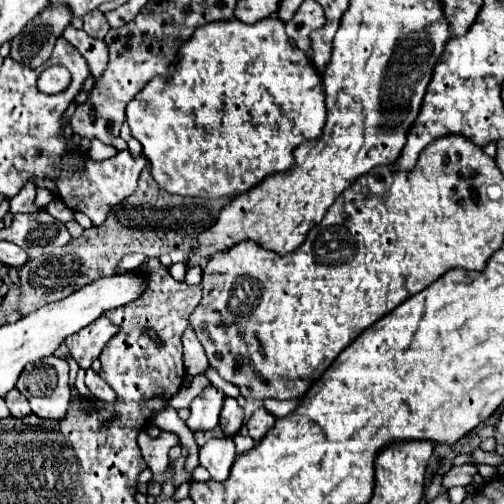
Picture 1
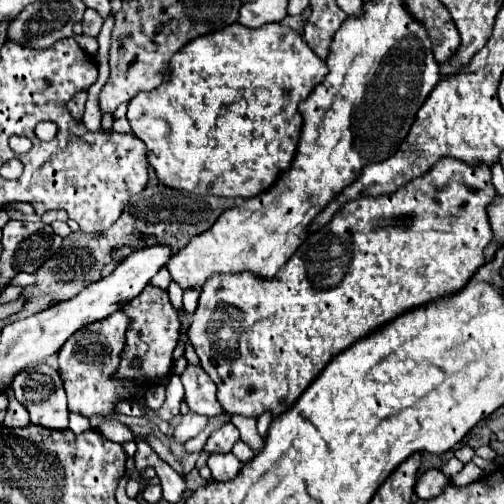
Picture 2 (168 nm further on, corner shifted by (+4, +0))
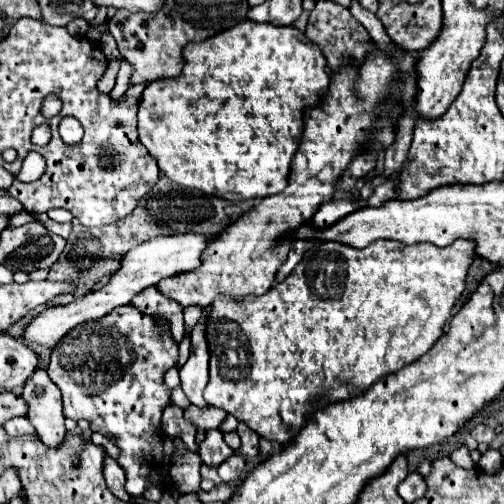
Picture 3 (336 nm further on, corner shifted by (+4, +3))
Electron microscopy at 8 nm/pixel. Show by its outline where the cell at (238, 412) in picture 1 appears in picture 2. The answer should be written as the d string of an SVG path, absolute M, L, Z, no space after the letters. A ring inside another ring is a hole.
M228 422L228 424L224 424L218 432L214 432L208 438L208 442L204 446L204 452L206 454L226 454L226 452L232 450L232 446L234 446L236 440L238 440L236 426L232 422Z

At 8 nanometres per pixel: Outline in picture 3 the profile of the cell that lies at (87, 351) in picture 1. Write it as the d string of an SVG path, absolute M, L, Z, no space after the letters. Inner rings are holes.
M132 305L118 307L102 319L88 321L72 329L72 333L66 333L60 345L52 349L48 375L62 391L64 415L74 421L88 419L92 431L98 431L106 437L116 437L116 445L122 449L118 463L128 475L126 491L132 497L140 497L142 489L150 485L150 479L144 473L168 473L168 465L172 463L174 445L172 439L162 433L160 417L164 407L170 405L170 391L162 387L162 379L164 373L172 365L176 365L176 361L178 361L178 345L174 343L170 331L166 329L164 337L164 329L158 327L152 321L152 317L144 315Z

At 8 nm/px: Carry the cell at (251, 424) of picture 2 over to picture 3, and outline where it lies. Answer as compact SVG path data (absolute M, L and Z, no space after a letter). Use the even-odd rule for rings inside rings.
M242 421L238 423L238 435L242 439L242 447L240 447L240 455L244 457L256 457L260 453L260 447L258 447L258 441L260 441L260 435L256 431L252 431L248 425L244 425Z

